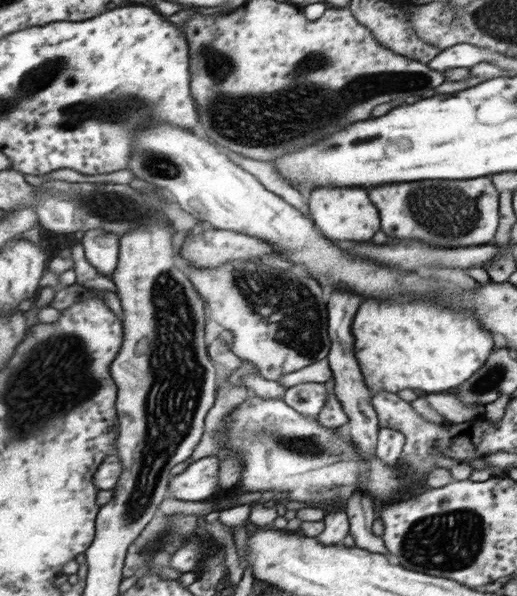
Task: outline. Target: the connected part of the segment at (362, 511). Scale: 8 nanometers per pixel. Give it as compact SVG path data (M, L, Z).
M353 494L353 496L347 498L347 500L351 502L351 506L345 506L345 504L347 504L347 502L345 502L343 508L345 508L344 512L349 519L349 524L351 524L351 526L349 526L349 533L353 537L354 546L367 550L367 552L385 554L387 547L383 544L383 539L375 535L375 533L371 533L371 526L375 521L375 516L373 516L375 504L371 502L371 496L369 496L369 494L365 494L365 496L363 496L363 494Z

